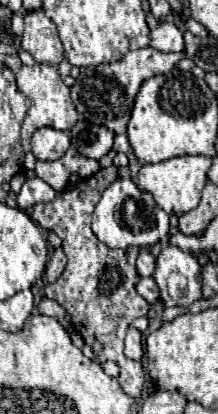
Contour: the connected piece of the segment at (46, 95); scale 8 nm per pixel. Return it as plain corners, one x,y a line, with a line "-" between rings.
34,64
34,66
22,66
16,72
16,84
18,88
30,98
32,106
26,112
24,124
22,124
22,148
28,152
30,150
30,138
32,134
42,128
42,126
50,126
56,130
70,130
76,120
78,120
78,112
72,106
70,97
70,88
62,82
58,68
50,66
50,64

